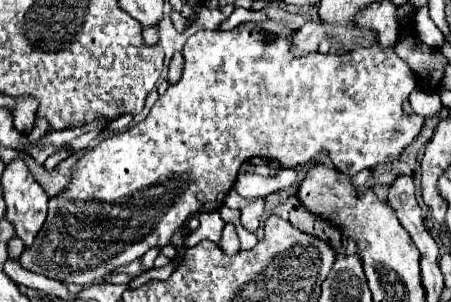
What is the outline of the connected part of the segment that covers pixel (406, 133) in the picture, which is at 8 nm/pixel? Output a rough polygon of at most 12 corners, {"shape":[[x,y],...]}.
{"shape":[[199,30],[149,116],[71,168],[19,264],[93,284],[243,162],[353,176],[425,118],[373,46]]}

